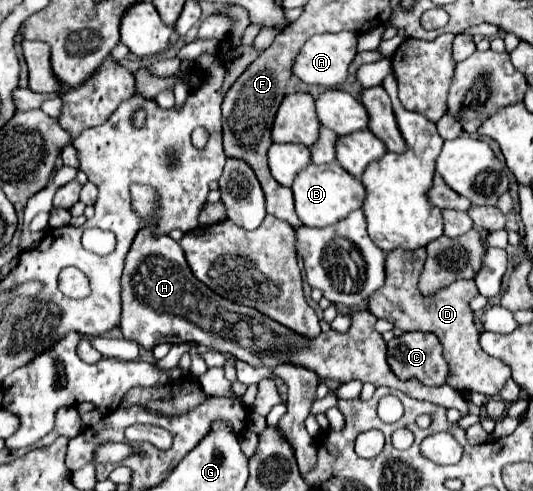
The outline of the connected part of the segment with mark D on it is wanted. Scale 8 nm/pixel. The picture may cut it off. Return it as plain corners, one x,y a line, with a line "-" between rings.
425,248
417,250
393,250
385,260
385,284
369,296
369,310
377,318
389,320
403,332
421,330
439,336
443,346
443,358
449,364
447,384
459,392
481,392
495,396
503,384
511,378
511,368
493,356
487,356
479,346
479,328
475,324
469,300
477,296
473,280
455,280
453,284
437,290
431,298
423,296
417,288
419,274
425,262

